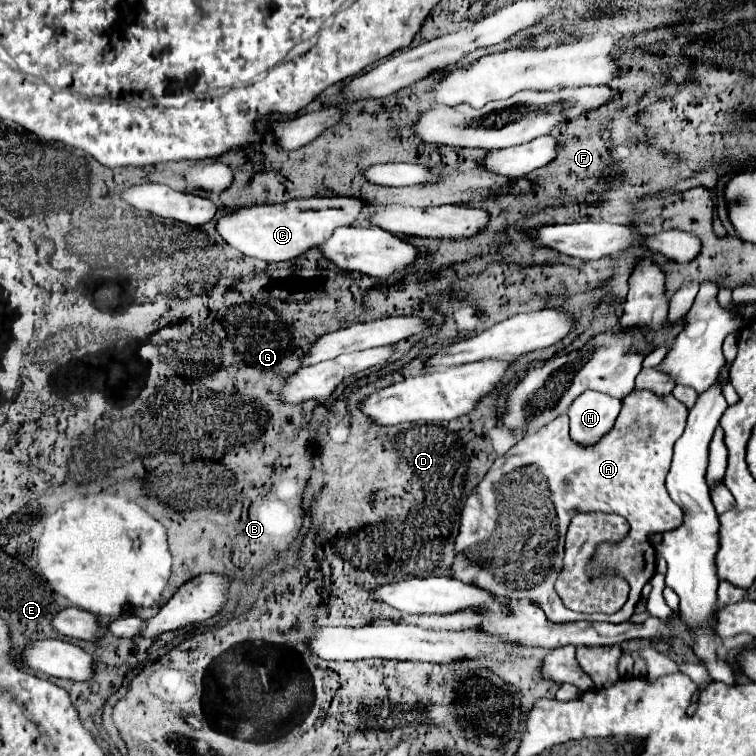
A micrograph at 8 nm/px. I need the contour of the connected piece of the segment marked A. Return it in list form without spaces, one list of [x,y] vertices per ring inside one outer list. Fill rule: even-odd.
[[[634,390],[624,400],[618,426],[594,448],[584,448],[576,444],[568,430],[568,416],[562,414],[554,418],[554,422],[542,426],[536,434],[524,436],[514,448],[500,456],[484,480],[472,490],[468,496],[462,518],[460,518],[460,534],[456,536],[456,562],[454,562],[454,576],[462,582],[472,582],[480,588],[490,590],[502,598],[526,598],[536,602],[552,622],[574,622],[574,620],[588,620],[588,622],[626,622],[634,614],[634,606],[640,600],[640,592],[644,584],[656,572],[656,554],[654,546],[650,544],[650,534],[654,532],[668,532],[682,524],[682,508],[672,502],[666,490],[666,474],[670,470],[674,442],[682,436],[686,428],[688,408],[682,406],[672,394],[656,396],[648,390]],[[580,512],[612,512],[620,514],[630,522],[630,534],[626,540],[618,544],[602,544],[598,548],[598,568],[604,572],[616,570],[630,582],[630,598],[622,610],[616,614],[580,614],[570,612],[554,590],[554,582],[558,578],[558,570],[562,568],[564,558],[564,538],[570,526],[570,520]]]

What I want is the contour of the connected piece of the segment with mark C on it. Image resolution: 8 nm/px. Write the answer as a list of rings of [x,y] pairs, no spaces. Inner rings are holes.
[[[338,196],[338,198],[304,198],[304,200],[290,200],[284,204],[272,206],[250,206],[238,208],[226,218],[218,220],[218,234],[238,252],[266,260],[292,260],[310,248],[320,246],[326,242],[330,234],[340,226],[354,226],[360,212],[364,208],[364,200],[354,196]]]

